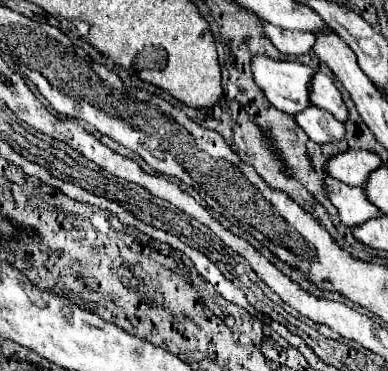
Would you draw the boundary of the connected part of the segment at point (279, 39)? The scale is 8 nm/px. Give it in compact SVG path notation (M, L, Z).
M263 22L263 34L271 40L271 44L285 56L309 54L315 42L315 36L309 32L291 32L273 24Z

